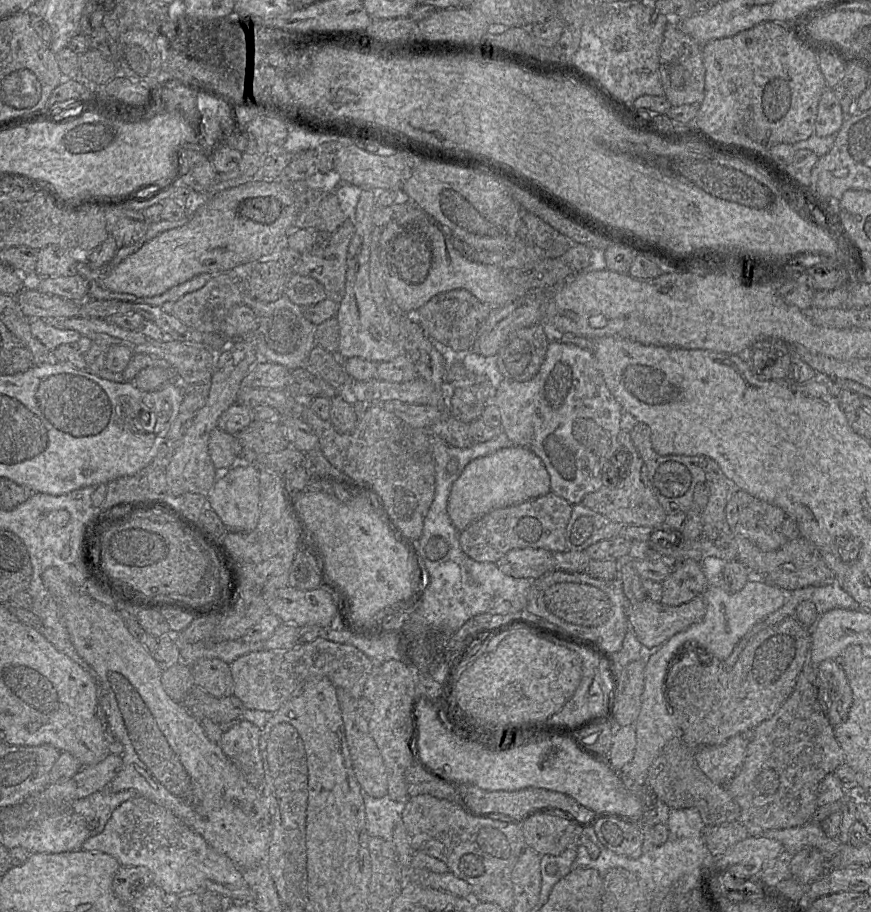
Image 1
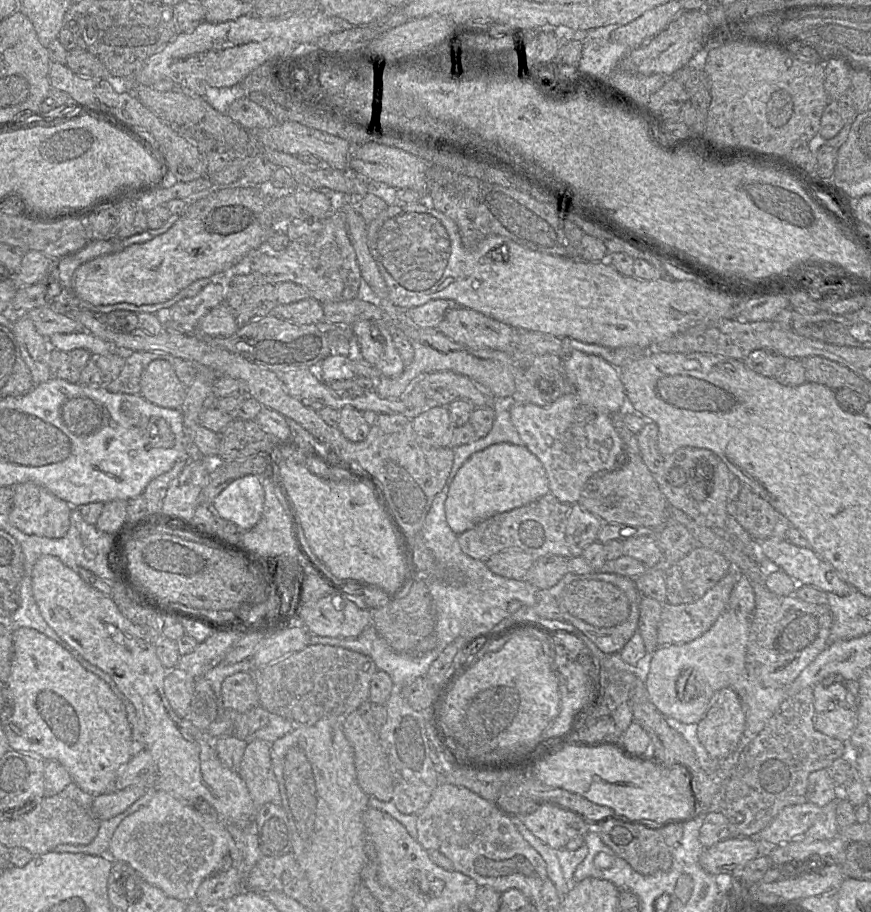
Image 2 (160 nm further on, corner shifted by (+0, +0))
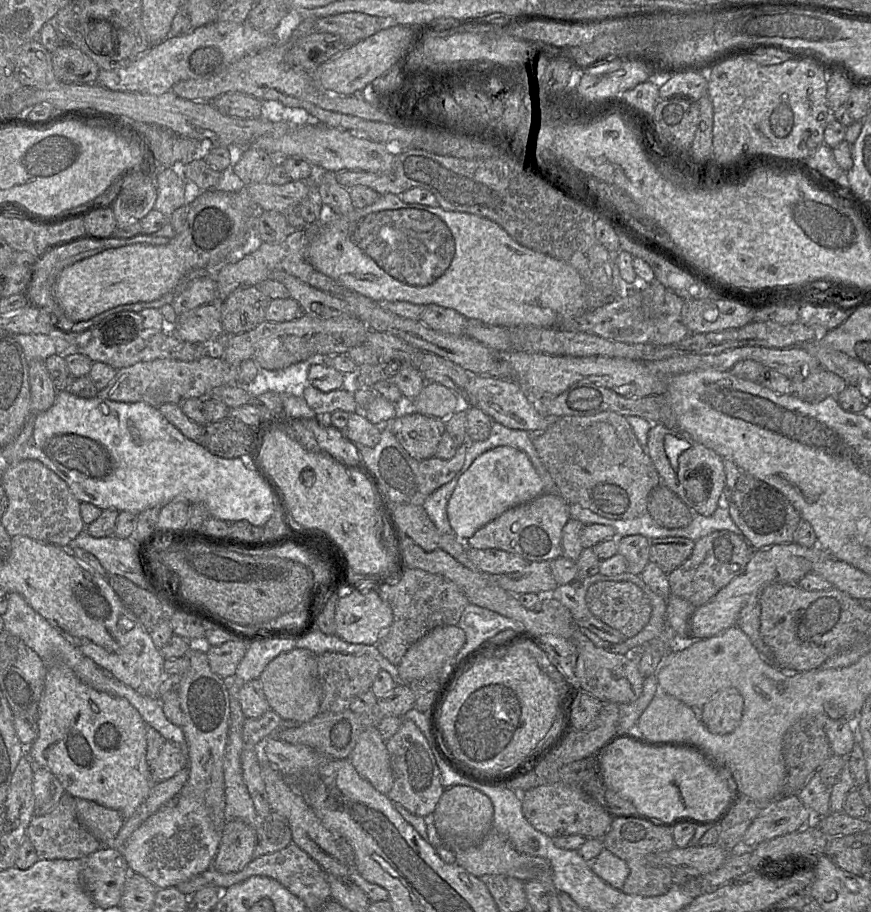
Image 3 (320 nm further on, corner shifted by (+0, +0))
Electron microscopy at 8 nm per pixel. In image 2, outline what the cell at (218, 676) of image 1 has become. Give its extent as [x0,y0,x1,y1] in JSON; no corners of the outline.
[221,672,259,713]

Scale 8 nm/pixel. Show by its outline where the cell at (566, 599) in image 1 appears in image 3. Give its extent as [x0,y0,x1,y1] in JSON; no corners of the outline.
[585,581,651,638]

